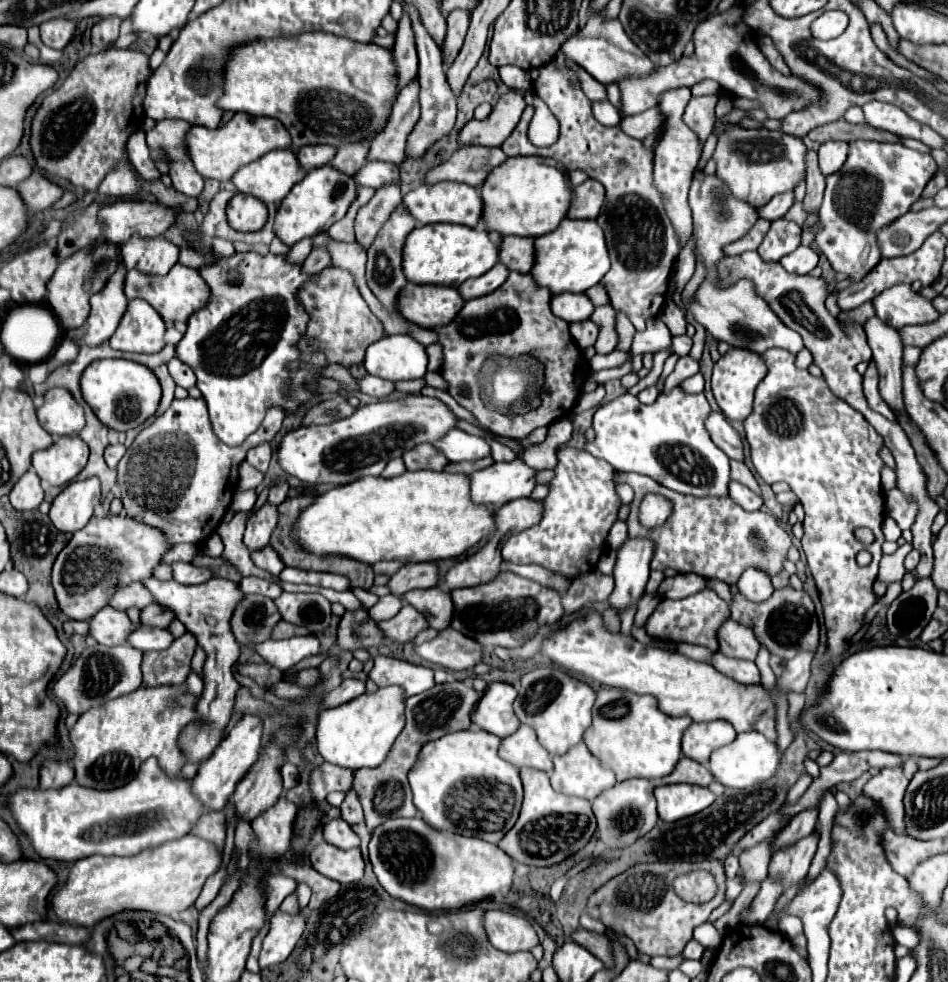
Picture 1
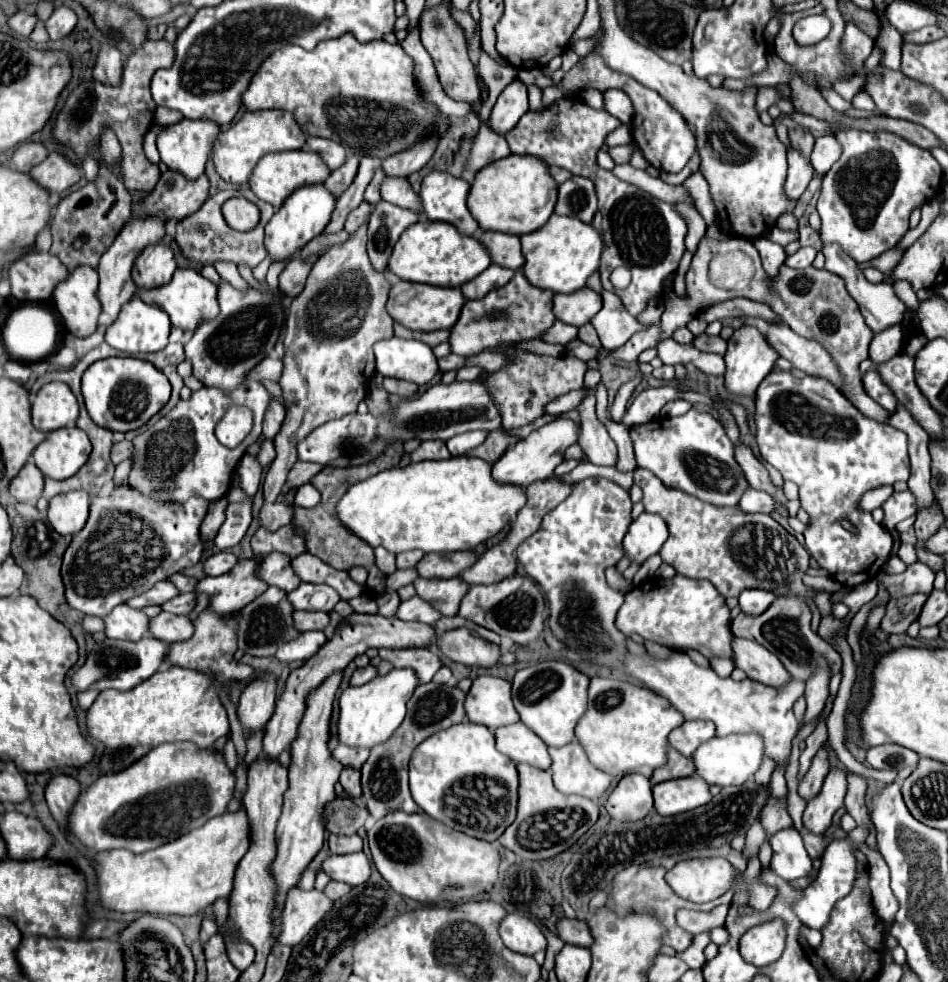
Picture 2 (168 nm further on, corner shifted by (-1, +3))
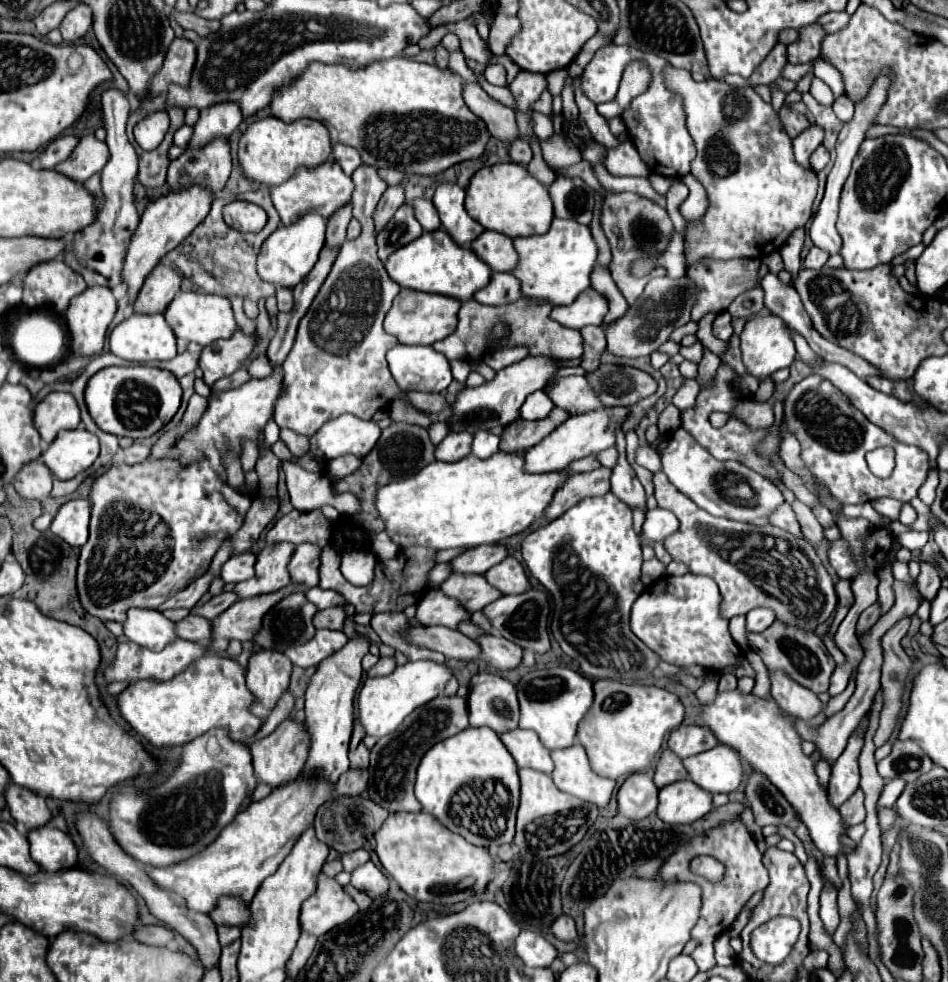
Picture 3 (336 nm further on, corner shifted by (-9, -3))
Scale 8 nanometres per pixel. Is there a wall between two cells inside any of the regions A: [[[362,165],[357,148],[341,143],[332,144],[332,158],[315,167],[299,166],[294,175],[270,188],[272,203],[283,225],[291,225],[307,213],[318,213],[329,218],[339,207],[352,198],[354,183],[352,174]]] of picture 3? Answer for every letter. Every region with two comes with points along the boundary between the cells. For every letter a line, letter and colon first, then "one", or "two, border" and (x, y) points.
A: two, border (332, 158), (344, 172), (351, 176)

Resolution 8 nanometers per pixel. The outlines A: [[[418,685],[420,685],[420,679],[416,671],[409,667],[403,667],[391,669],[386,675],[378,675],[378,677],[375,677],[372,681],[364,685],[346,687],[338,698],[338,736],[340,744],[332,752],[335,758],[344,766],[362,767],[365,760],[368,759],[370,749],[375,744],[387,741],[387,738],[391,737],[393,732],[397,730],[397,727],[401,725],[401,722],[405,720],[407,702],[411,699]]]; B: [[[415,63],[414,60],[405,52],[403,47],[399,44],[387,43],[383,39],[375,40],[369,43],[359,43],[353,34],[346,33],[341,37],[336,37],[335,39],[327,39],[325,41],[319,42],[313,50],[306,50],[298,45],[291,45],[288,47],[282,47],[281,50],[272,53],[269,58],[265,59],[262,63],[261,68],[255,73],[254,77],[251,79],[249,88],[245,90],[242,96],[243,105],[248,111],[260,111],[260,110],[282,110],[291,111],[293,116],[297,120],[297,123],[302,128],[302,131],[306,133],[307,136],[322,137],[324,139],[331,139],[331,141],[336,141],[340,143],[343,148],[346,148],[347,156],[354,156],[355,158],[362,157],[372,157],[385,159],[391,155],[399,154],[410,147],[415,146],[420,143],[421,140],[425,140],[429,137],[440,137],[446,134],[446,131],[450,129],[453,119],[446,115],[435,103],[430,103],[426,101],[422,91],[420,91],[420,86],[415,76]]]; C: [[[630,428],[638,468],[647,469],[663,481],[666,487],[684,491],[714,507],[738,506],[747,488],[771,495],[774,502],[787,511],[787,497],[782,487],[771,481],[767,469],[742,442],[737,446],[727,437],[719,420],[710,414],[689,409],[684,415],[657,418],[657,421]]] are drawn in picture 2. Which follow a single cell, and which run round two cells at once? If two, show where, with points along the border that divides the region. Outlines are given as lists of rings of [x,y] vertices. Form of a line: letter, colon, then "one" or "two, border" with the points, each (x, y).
A: two, border (340, 743), (351, 746), (365, 746), (369, 750)
B: one
C: two, border (734, 446), (735, 460), (750, 487)

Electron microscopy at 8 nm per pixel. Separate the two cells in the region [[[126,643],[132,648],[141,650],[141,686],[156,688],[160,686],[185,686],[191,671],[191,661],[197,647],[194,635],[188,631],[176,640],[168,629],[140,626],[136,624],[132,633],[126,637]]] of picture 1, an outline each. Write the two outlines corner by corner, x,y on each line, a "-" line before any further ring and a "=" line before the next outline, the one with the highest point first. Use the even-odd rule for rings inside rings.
136,624
132,633
126,637
126,643
142,653
166,650
174,637
168,629
140,626
=
188,631
169,648
143,653
141,662
141,686
185,686
191,671
191,661
197,647
194,635

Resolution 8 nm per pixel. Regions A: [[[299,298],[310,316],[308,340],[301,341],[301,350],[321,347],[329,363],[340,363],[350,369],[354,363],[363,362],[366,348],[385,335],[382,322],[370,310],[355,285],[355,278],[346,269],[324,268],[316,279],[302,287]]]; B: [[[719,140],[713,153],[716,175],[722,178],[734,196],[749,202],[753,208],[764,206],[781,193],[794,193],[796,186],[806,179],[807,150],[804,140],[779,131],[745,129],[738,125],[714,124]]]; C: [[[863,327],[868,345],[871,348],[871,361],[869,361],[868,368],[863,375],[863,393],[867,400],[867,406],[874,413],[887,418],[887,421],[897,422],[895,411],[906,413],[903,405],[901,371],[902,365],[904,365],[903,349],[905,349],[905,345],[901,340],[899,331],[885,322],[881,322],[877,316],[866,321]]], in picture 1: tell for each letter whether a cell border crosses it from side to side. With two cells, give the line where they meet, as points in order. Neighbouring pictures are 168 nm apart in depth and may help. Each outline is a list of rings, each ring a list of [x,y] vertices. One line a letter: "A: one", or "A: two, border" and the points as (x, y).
A: one
B: one
C: two, border (871, 361), (878, 374), (879, 393), (895, 410)

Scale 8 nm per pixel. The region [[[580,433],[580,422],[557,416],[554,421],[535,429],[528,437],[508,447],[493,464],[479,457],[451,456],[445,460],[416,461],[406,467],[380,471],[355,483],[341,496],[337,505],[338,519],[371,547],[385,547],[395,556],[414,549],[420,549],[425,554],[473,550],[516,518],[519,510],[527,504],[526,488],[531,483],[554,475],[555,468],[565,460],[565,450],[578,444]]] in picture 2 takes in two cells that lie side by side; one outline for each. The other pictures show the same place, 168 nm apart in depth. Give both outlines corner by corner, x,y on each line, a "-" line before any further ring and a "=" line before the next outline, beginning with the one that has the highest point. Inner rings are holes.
557,416
554,421
535,429
528,437
508,447
503,456
493,463
493,477
501,483
511,483
523,488
527,488
531,483
552,477
555,468
565,460
565,450
573,444
578,444
580,433
580,422
=
451,456
445,460
416,461
406,467
380,471
355,483
341,496
337,505
338,519
371,547
385,547
395,556
414,549
425,554
473,550
502,531
527,504
526,488
497,481
492,467
492,463
479,457

